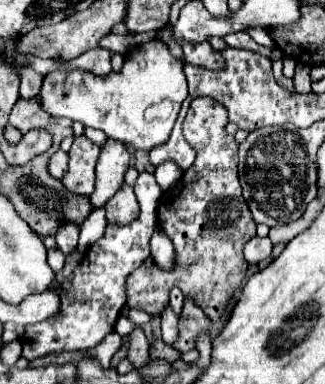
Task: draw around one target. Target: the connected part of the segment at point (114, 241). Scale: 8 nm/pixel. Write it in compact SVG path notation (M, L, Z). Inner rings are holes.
M154 173L138 175L136 195L140 203L140 217L134 223L122 227L108 223L102 239L98 239L98 243L88 249L82 263L74 269L72 277L64 283L58 283L56 279L54 283L50 283L48 291L54 291L60 297L60 319L26 325L26 333L22 335L20 343L22 355L28 361L34 361L48 353L92 349L114 331L118 315L126 305L126 277L150 255L150 235L156 229L156 209L158 199L162 197L162 189L158 187Z

